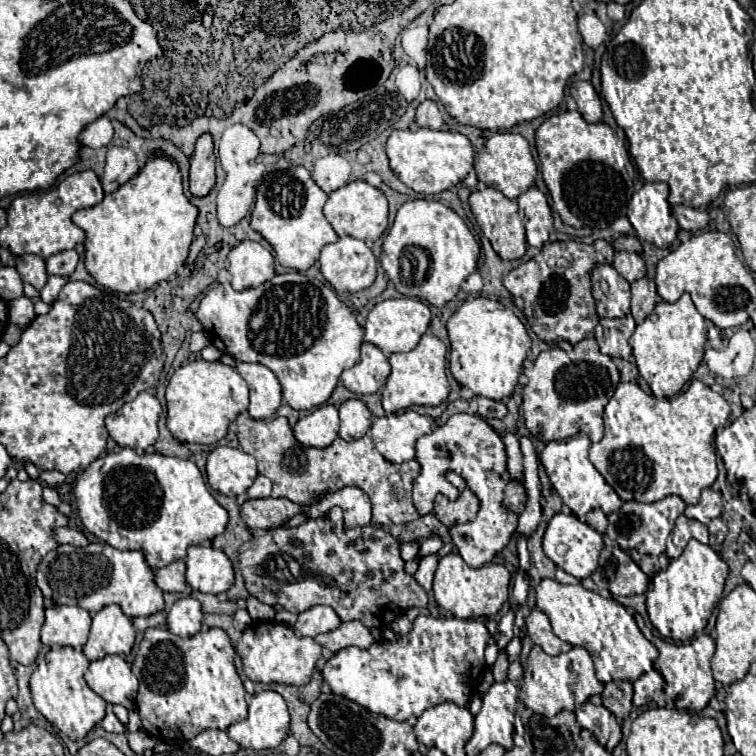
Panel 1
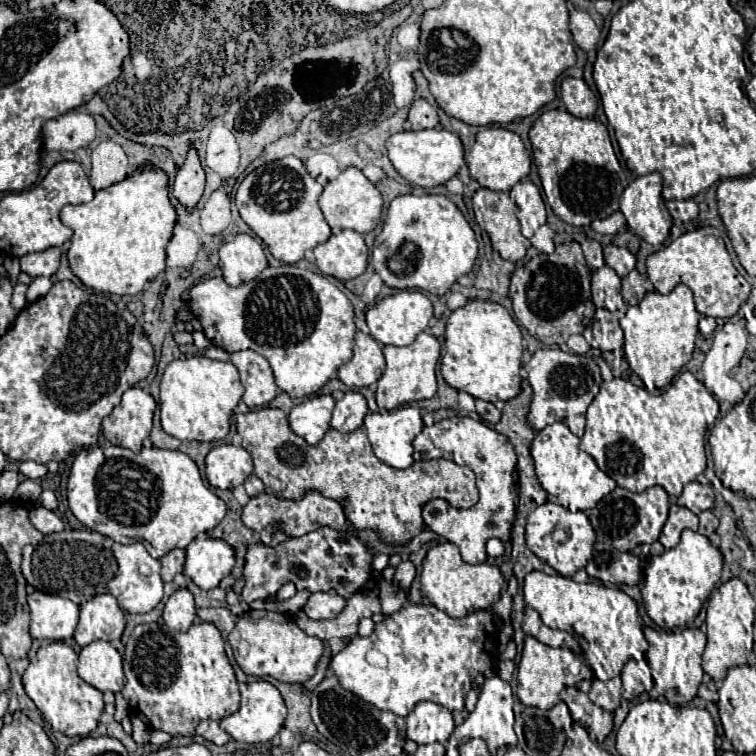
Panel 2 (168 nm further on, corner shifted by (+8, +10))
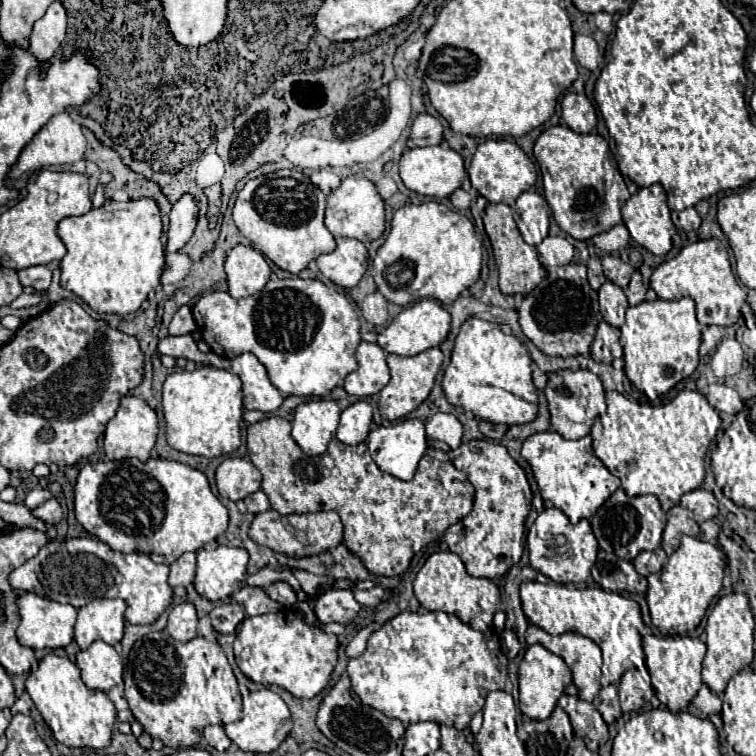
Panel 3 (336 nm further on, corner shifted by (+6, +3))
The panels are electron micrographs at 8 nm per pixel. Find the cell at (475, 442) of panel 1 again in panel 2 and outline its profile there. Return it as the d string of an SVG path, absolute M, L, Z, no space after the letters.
M451 417L431 427L423 427L423 431L413 441L415 461L423 459L449 459L457 465L467 465L477 475L479 501L471 509L423 509L423 521L437 535L455 543L461 551L463 561L467 563L485 563L487 551L485 545L489 539L497 537L503 543L511 539L511 529L515 521L515 501L517 501L517 457L509 439L497 431L493 431L483 421L475 421L471 417Z

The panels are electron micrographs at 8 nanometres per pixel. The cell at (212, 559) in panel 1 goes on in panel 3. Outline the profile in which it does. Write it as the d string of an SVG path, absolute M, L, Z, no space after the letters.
M215 546L213 550L201 548L197 552L197 574L193 580L197 592L207 600L229 598L233 592L245 586L247 560L249 560L249 554L245 548L231 548L231 546Z

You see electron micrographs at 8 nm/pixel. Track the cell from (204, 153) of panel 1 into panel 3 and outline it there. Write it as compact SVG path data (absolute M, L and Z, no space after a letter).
M185 194L177 200L177 204L173 204L169 216L171 224L167 230L167 246L165 246L167 252L181 250L187 244L187 240L195 230L197 216L199 216L199 204L193 194Z

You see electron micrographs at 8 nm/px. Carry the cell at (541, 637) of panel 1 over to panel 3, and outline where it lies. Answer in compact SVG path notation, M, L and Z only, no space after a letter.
M531 624L527 628L527 644L541 644L549 652L561 656L573 672L573 684L579 686L579 698L593 702L601 690L601 648L593 640L575 632L551 636Z

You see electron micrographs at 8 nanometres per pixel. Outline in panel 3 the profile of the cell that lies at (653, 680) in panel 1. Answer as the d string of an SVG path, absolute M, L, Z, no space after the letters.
M631 668L623 674L619 682L619 698L621 698L621 710L625 714L639 712L645 702L649 702L653 696L653 686L641 676L637 668Z

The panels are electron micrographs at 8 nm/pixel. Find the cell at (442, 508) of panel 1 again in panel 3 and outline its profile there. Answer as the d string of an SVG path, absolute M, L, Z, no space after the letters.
M279 416L263 418L247 428L247 458L261 472L261 488L269 496L271 508L279 514L335 510L341 514L347 548L375 574L401 574L417 550L473 510L473 484L447 460L425 454L413 480L403 482L377 468L365 442L347 446L333 438L327 450L320 460L307 458L291 438L289 420Z

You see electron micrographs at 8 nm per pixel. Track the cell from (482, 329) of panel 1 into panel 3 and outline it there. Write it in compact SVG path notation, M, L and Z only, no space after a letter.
M467 318L455 338L455 348L451 352L451 364L443 374L443 392L453 406L471 412L475 418L489 420L495 424L523 424L531 422L537 416L537 390L531 380L531 358L529 352L521 346L521 342L511 334L505 334L497 328L495 322L481 318Z

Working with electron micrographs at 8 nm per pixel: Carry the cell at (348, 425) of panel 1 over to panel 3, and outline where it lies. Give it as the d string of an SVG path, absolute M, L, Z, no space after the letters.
M359 400L351 404L349 408L341 412L341 420L337 426L337 438L343 444L351 444L351 446L363 442L369 434L371 416L373 416L373 408L367 402Z

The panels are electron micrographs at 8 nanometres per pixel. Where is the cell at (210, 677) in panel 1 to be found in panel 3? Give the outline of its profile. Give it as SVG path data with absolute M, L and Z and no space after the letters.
M167 630L149 632L133 644L123 680L125 700L135 720L151 738L159 738L175 750L199 744L207 724L225 726L241 718L237 678L217 640L197 636L189 642L177 642Z

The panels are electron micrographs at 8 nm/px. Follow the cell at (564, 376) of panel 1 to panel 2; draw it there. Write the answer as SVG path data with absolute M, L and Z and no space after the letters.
M541 349L533 353L531 361L525 365L527 379L533 387L533 401L531 401L531 411L527 415L529 425L535 431L545 429L551 423L565 423L571 433L577 437L583 437L585 431L585 411L589 403L597 397L599 385L601 385L601 373L599 365L591 357L583 355L573 355L565 353L561 349Z

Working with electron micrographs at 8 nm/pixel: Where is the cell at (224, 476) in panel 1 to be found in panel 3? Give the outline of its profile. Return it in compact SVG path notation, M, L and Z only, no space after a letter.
M237 456L227 458L219 464L215 480L219 494L233 502L243 500L261 488L261 472L249 460Z

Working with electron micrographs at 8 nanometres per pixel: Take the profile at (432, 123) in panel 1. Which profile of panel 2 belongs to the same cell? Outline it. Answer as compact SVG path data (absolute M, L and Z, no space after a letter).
M417 99L411 109L409 109L409 123L413 131L421 131L421 129L433 129L439 125L439 117L437 111L425 101L425 99Z

